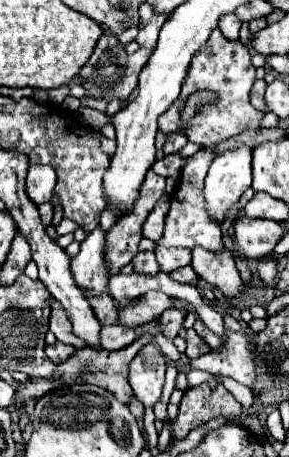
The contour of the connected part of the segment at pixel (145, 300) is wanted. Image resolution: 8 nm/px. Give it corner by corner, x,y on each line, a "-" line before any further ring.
150,291
144,297
140,297
138,303
134,303
134,305
126,305
126,307
118,305
118,313
120,313
118,323
128,325
128,327
136,327
136,325
148,323
152,319
158,319
170,307
174,307
172,297
168,297
162,291

